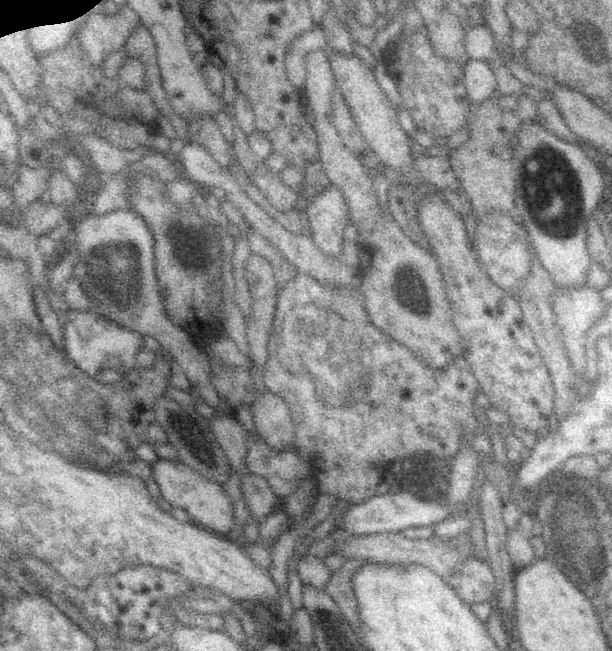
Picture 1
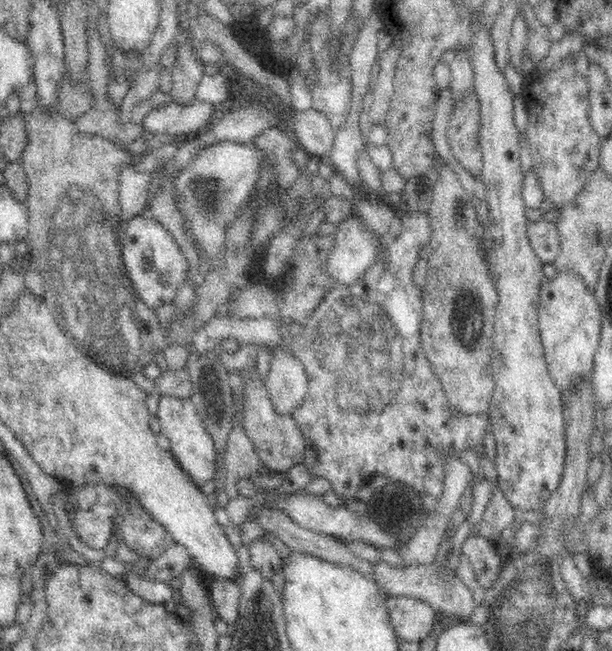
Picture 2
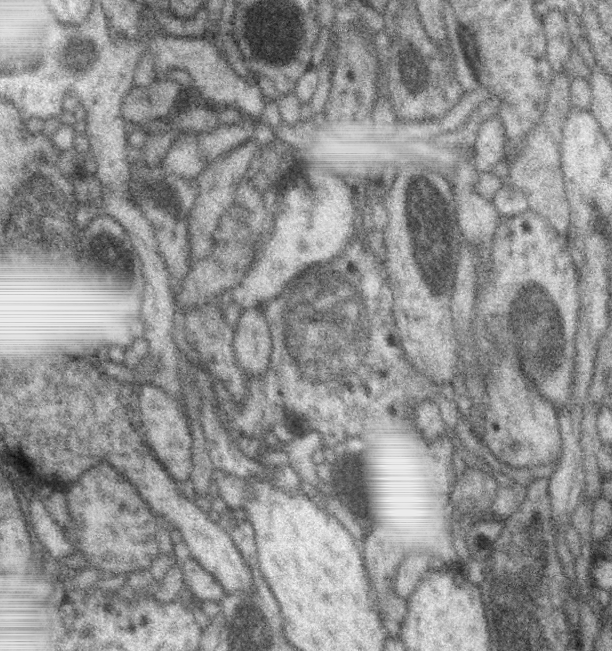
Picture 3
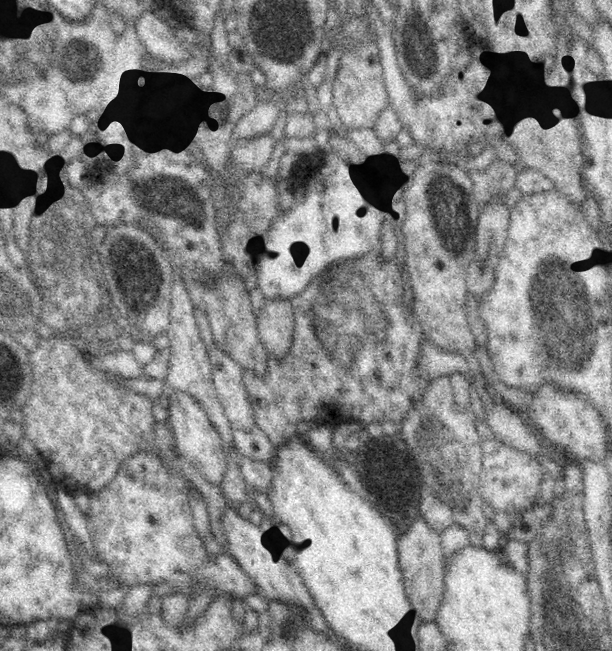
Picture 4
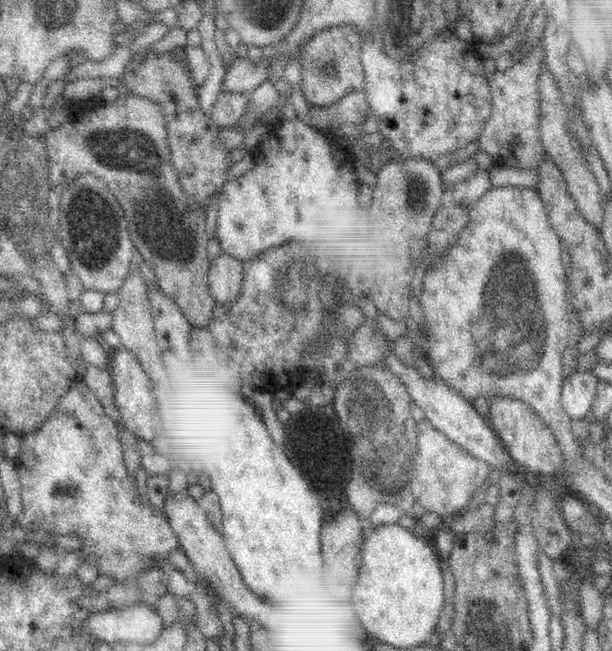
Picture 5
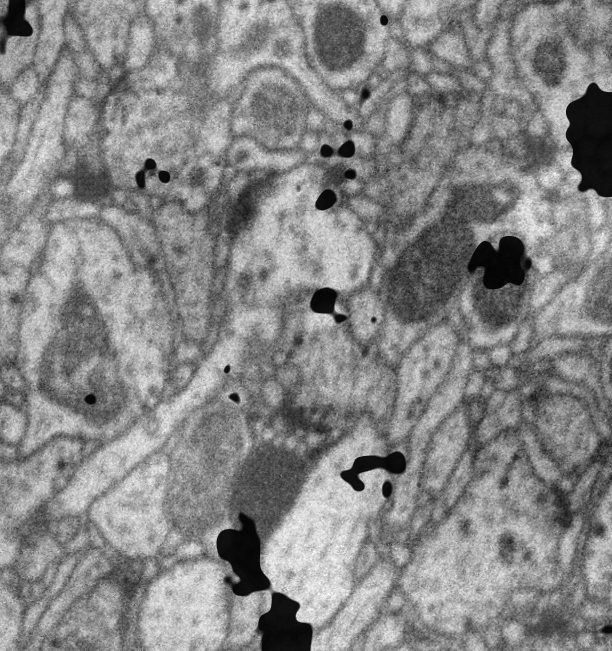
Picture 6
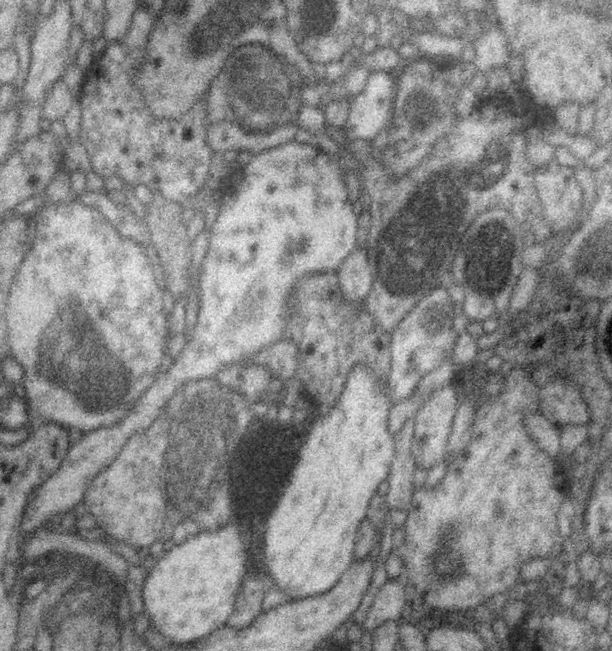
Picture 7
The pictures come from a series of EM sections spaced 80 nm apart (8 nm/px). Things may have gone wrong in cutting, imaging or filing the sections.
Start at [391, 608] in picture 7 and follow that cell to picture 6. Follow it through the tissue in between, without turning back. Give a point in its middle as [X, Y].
[387, 632]

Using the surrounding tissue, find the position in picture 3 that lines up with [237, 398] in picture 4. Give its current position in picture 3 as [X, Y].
[207, 402]

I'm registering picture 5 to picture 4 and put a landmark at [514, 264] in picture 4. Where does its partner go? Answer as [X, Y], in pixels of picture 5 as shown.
[472, 252]

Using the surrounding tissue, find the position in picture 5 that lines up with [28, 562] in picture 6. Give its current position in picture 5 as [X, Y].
[549, 534]

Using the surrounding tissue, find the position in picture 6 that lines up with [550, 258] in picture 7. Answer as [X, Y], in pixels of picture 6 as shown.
[562, 293]

